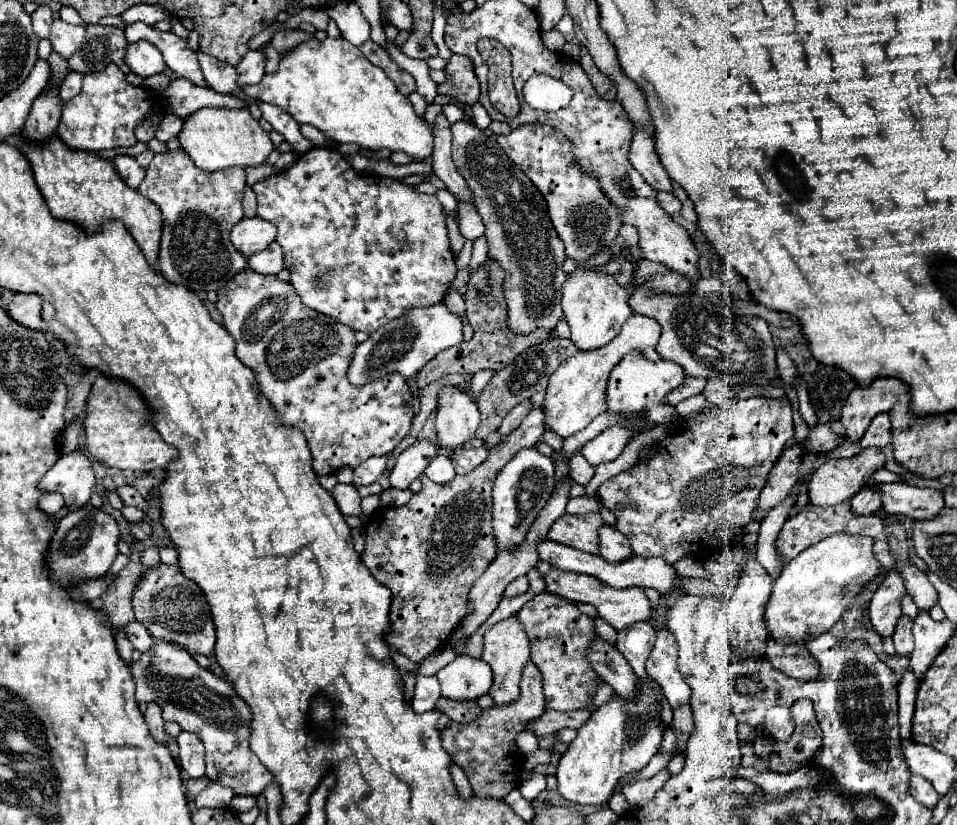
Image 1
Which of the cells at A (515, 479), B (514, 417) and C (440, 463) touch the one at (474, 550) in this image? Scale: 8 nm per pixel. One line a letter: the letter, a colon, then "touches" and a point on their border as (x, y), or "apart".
A: touches (492, 495)
B: touches (520, 423)
C: touches (435, 482)

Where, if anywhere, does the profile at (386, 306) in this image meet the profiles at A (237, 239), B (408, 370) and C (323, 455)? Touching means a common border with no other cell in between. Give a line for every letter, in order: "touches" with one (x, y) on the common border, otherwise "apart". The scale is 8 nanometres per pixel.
A: touches (271, 223)
B: touches (405, 313)
C: touches (318, 311)

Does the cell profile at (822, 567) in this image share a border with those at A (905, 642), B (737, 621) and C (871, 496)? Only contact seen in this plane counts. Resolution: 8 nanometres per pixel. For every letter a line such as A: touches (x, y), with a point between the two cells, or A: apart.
A: apart
B: touches (765, 608)
C: apart

